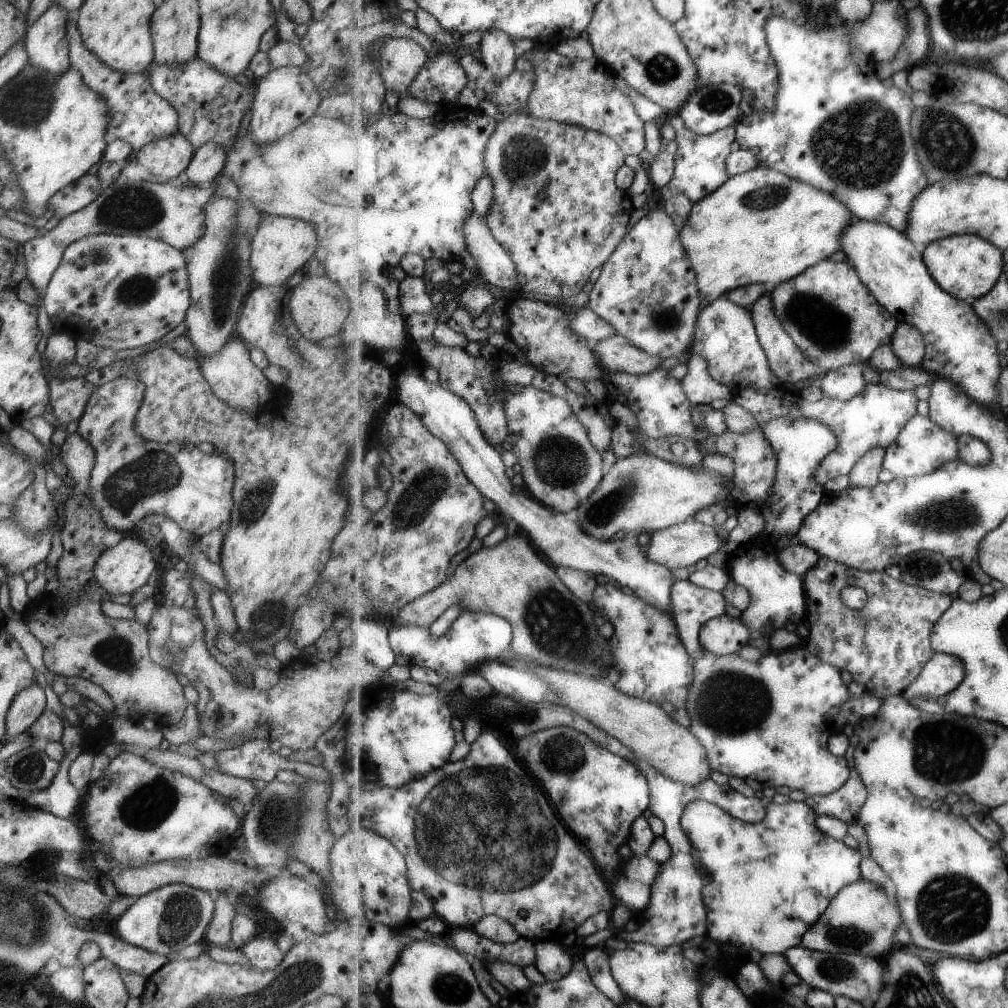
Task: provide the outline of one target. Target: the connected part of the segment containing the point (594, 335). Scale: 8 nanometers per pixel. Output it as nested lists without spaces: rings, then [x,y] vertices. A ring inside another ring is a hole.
[[[589,306],[574,310],[574,312],[574,320],[570,326],[576,335],[592,343],[599,343],[600,340],[618,335],[616,327]]]

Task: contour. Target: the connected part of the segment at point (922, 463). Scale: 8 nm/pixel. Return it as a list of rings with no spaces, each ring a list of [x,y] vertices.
[[[918,413],[902,431],[900,438],[887,450],[885,469],[895,477],[920,477],[961,458],[960,437],[936,424],[930,416]]]

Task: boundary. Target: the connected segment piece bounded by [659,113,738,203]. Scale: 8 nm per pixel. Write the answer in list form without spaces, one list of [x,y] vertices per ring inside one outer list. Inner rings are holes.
[[[680,113],[673,114],[670,124],[675,127],[676,140],[680,148],[674,155],[677,162],[676,172],[670,184],[659,190],[659,195],[668,201],[673,195],[682,192],[688,194],[695,203],[700,202],[731,179],[727,161],[734,152],[732,144],[737,141],[738,126],[730,126],[710,135],[700,135],[688,128]]]

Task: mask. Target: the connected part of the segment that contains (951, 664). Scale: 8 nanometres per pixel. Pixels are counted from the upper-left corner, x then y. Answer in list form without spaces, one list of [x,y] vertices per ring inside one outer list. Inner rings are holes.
[[[946,652],[936,653],[922,676],[906,690],[904,698],[942,698],[954,692],[966,680],[966,664],[962,658]]]

